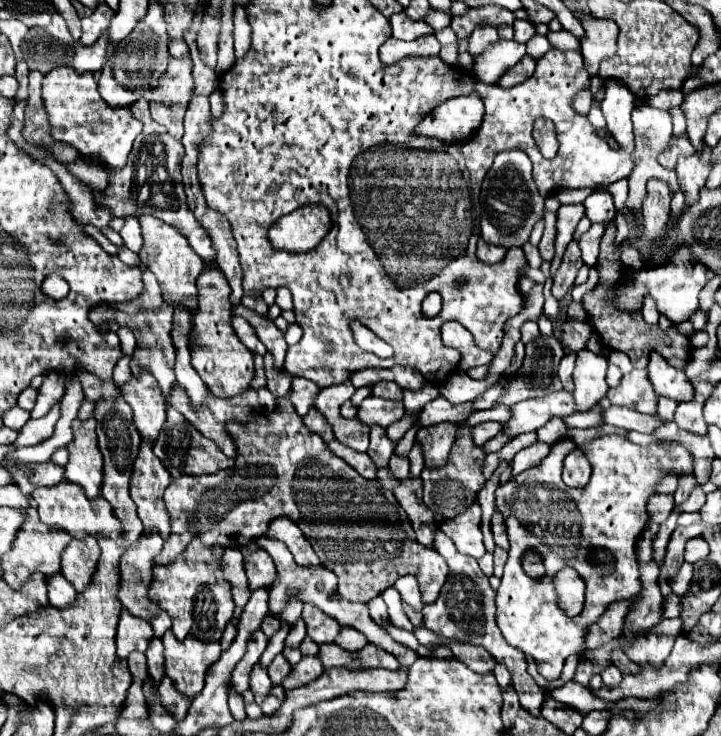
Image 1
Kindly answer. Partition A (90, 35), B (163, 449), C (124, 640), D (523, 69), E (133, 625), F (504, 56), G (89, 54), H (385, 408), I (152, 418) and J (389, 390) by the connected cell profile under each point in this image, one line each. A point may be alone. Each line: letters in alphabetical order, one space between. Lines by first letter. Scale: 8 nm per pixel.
A
B
C E
D
F
G
H
I
J

